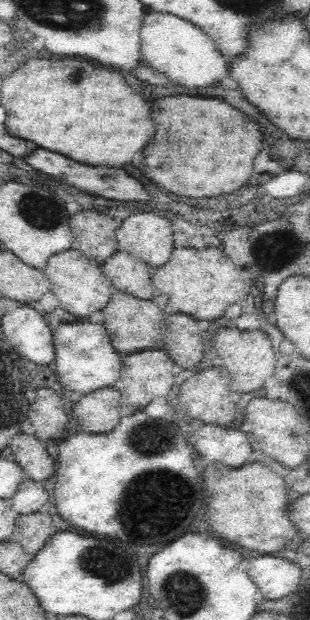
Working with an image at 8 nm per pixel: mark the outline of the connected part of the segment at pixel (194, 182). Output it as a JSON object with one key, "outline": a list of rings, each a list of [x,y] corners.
{"outline":[[[165,96],[155,100],[153,104],[153,122],[157,124],[157,134],[143,150],[147,160],[157,162],[153,168],[141,168],[141,172],[165,188],[167,192],[187,196],[187,198],[209,198],[223,196],[239,190],[253,174],[253,160],[257,150],[261,150],[261,134],[263,133],[254,120],[249,120],[241,110],[229,106],[223,100],[215,98],[195,98],[195,96]]]}

